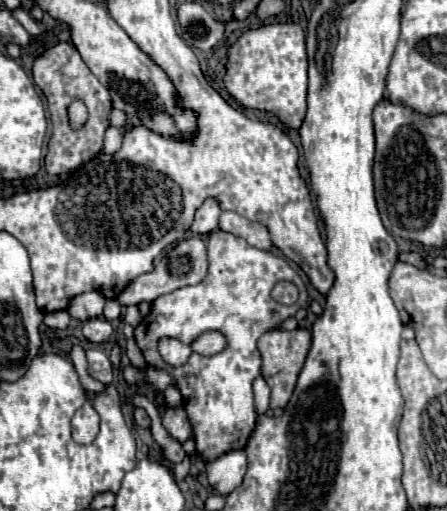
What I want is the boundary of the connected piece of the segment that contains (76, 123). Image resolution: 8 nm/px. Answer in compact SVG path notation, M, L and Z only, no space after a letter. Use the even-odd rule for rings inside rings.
M72 100L70 104L68 104L68 120L70 120L70 126L74 128L74 130L78 130L78 128L82 128L84 124L86 124L86 120L88 120L88 110L86 110L86 106L84 106L84 102L82 100Z

